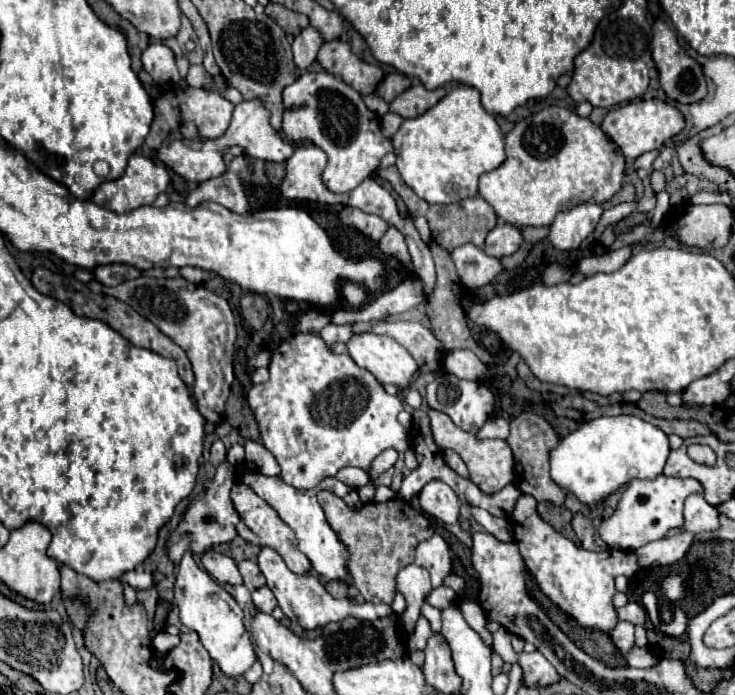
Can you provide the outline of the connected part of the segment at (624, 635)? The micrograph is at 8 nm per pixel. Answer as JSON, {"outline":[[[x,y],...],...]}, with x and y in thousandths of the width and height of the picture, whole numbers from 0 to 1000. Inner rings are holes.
{"outline":[[[842,895],[829,915],[848,941],[856,941],[864,932],[864,901],[856,895]]]}

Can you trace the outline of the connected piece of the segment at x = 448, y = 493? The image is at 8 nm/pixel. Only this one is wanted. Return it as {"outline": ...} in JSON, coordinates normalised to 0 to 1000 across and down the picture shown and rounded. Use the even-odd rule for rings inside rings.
{"outline":[[[586,691],[584,696],[576,699],[576,705],[570,708],[570,722],[573,731],[592,742],[595,748],[605,751],[605,754],[619,754],[624,751],[624,731],[627,722],[622,717],[622,711],[600,691]]]}

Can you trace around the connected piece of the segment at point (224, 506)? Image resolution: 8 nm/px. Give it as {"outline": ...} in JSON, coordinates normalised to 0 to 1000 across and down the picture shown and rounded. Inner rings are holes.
{"outline":[[[312,665],[298,668],[295,679],[284,696],[287,699],[279,705],[279,711],[252,734],[244,754],[230,765],[227,791],[230,791],[230,806],[235,812],[241,812],[252,794],[276,797],[282,788],[287,788],[293,783],[314,780],[322,771],[320,757],[325,751],[325,742],[322,742],[322,734],[317,731],[317,722],[312,717],[314,699],[320,696],[320,671],[314,671]]]}

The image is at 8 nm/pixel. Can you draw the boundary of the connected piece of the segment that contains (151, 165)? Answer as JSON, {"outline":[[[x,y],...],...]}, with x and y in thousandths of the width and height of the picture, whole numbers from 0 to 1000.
{"outline":[[[181,222],[181,224],[176,227],[176,236],[173,236],[170,250],[167,250],[165,256],[159,256],[159,259],[143,259],[143,262],[137,262],[137,265],[129,271],[124,288],[127,288],[129,294],[146,299],[146,302],[154,302],[154,305],[159,305],[159,308],[167,308],[167,305],[184,302],[184,299],[189,299],[189,296],[208,294],[208,288],[211,288],[219,276],[224,276],[227,265],[230,265],[230,250],[227,250],[227,242],[224,242],[224,239],[216,239],[216,236],[211,236],[208,230],[195,227],[192,222]]]}

